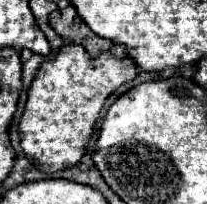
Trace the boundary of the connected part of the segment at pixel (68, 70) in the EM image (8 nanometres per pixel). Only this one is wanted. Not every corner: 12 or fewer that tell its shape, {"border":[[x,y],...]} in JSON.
{"border":[[74,43],[40,65],[18,125],[44,173],[78,163],[138,67]]}

